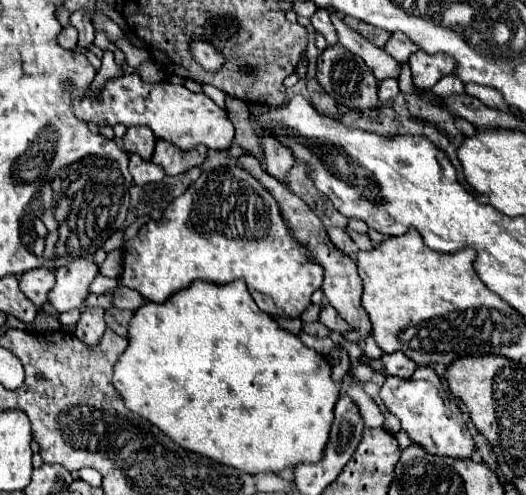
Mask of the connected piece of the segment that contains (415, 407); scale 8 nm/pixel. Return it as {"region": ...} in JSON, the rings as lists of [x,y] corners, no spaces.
{"region":[[[418,366],[410,379],[388,375],[380,389],[380,397],[386,409],[400,419],[402,429],[410,435],[410,439],[422,445],[428,453],[462,459],[470,457],[474,451],[472,435],[468,433],[463,414],[444,396],[443,390],[441,379],[430,366]]]}

